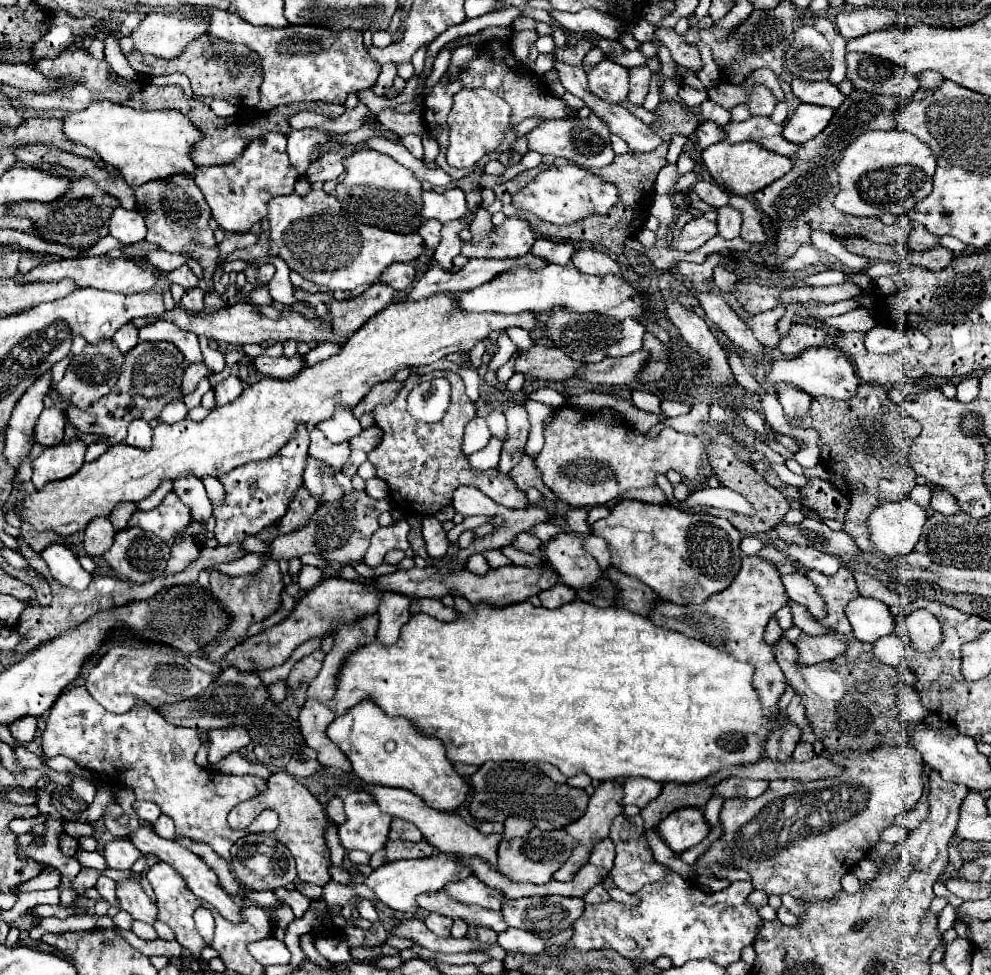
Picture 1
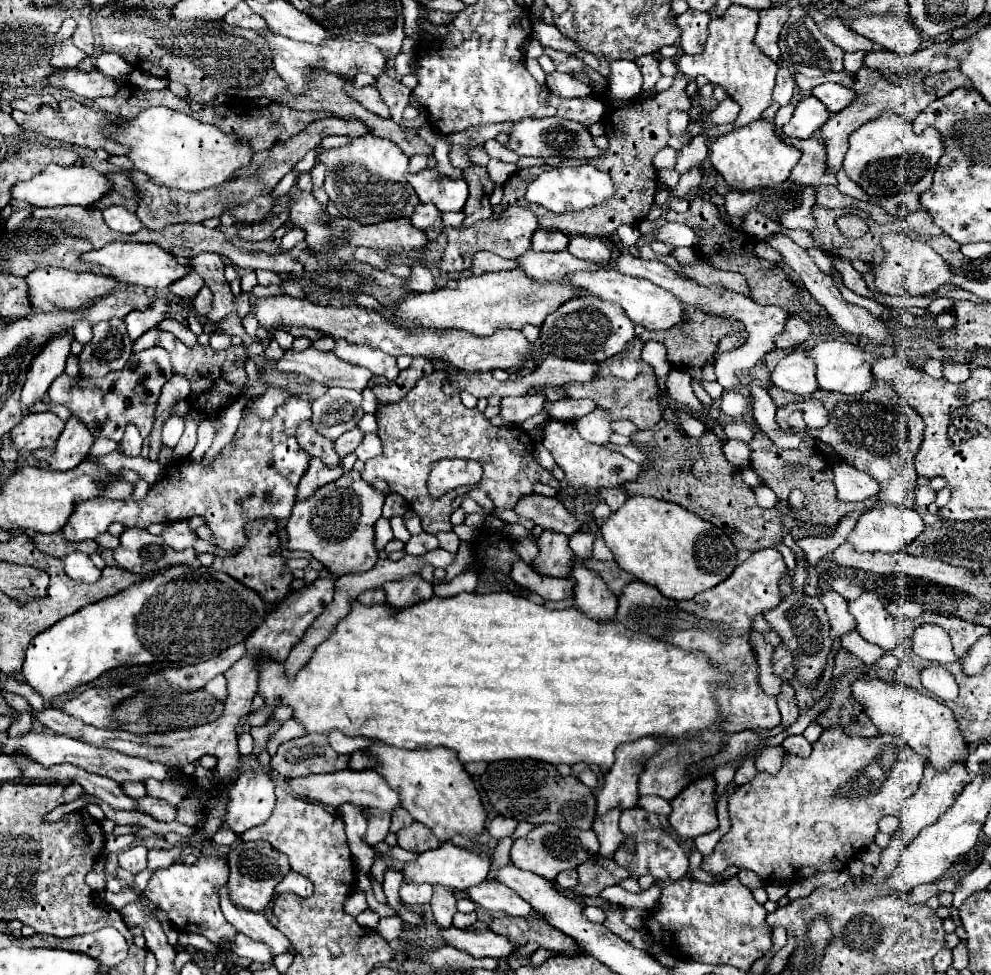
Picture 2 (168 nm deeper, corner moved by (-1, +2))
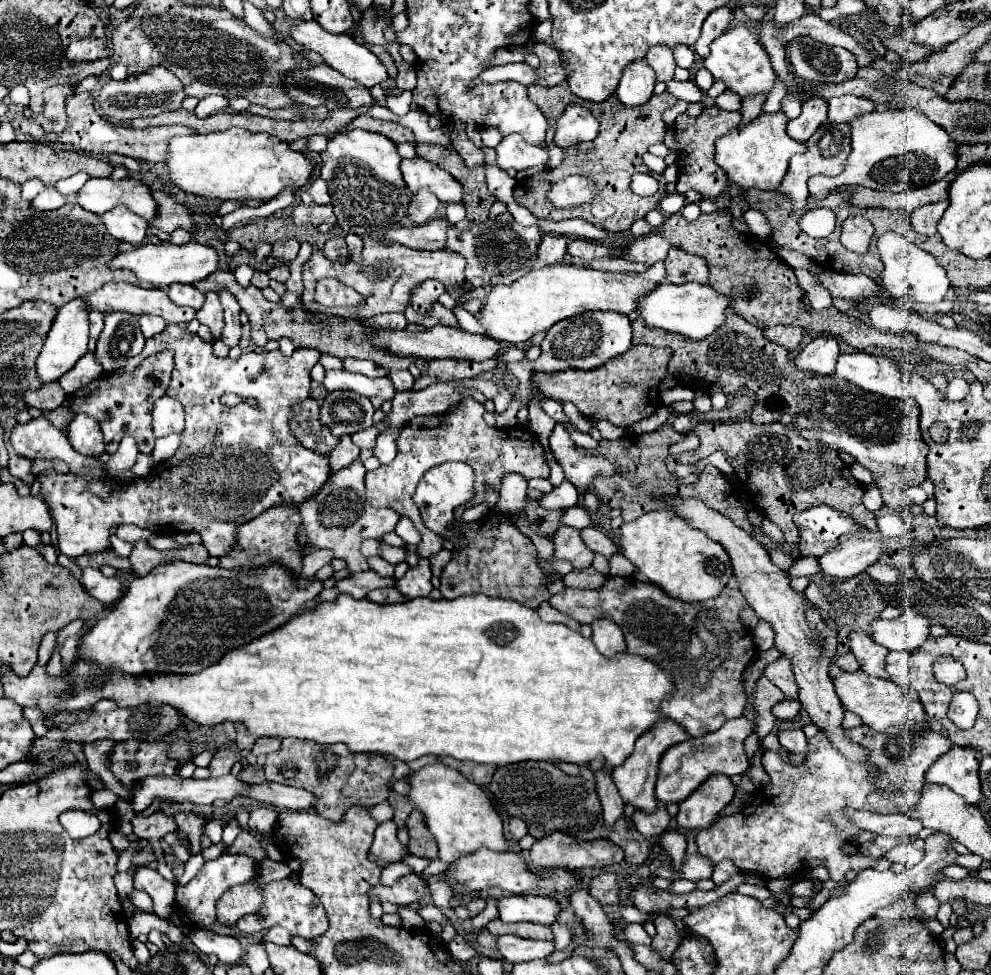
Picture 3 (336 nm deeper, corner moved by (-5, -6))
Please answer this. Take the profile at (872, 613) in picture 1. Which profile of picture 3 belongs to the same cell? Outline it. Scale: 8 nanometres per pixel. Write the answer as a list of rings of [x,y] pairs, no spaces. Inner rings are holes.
[[[908,609],[892,621],[876,619],[872,639],[890,651],[914,651],[930,639],[930,619]]]

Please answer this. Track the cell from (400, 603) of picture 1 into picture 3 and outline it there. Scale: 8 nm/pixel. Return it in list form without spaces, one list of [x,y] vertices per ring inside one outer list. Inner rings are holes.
[[[420,559],[416,567],[410,567],[406,571],[406,575],[402,579],[396,581],[396,587],[404,593],[404,597],[408,599],[416,599],[416,597],[428,597],[428,593],[432,591],[432,569],[430,569],[430,561],[428,559]]]

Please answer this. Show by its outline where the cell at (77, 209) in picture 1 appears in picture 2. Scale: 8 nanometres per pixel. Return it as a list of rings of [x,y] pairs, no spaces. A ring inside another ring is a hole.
[[[108,173],[106,177],[108,177],[108,181],[112,181],[114,189],[108,195],[102,195],[102,199],[98,203],[90,205],[90,207],[104,211],[110,205],[122,205],[122,207],[126,207],[130,211],[136,211],[138,195],[136,195],[136,189],[132,187],[130,179],[124,173]]]

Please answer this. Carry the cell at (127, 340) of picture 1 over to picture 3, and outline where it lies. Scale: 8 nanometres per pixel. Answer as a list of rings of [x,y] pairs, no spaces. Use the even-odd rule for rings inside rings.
[[[140,315],[140,327],[144,331],[144,337],[152,337],[152,335],[158,335],[160,331],[164,331],[166,323],[164,319],[160,317],[154,317],[154,315]]]

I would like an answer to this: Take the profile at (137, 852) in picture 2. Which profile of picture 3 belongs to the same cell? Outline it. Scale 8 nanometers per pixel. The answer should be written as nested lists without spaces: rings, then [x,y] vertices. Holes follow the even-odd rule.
[[[138,867],[134,873],[134,889],[146,891],[152,897],[154,913],[158,917],[164,917],[164,919],[170,917],[172,905],[174,905],[174,891],[176,891],[176,885],[172,881],[164,879],[154,869]]]

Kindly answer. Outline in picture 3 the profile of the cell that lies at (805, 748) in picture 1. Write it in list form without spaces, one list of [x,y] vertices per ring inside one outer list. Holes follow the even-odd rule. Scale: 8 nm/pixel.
[[[802,729],[780,731],[778,739],[790,753],[806,753],[806,737],[804,737]]]

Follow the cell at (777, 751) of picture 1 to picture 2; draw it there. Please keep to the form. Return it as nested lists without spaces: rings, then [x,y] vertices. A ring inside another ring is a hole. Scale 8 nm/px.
[[[788,683],[782,685],[782,691],[778,695],[778,709],[782,713],[782,721],[780,721],[782,727],[790,727],[790,725],[796,723],[800,709],[794,703],[794,689]]]

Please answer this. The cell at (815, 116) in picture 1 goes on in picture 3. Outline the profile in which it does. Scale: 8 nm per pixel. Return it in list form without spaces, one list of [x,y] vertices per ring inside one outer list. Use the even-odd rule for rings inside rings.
[[[812,97],[802,103],[802,113],[788,121],[788,135],[796,141],[806,141],[814,135],[814,131],[826,121],[826,101],[820,97]]]

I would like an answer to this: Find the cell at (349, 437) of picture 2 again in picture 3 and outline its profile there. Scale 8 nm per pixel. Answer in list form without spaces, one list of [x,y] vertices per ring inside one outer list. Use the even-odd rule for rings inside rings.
[[[372,425],[372,427],[368,427],[368,429],[364,429],[364,431],[356,431],[354,435],[352,435],[352,441],[358,445],[358,447],[362,447],[362,449],[374,449],[376,447],[376,437],[378,437],[378,429],[376,429],[376,425]]]

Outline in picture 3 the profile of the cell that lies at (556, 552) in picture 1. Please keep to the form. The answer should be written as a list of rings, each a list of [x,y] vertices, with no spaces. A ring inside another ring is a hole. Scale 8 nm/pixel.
[[[598,619],[596,623],[592,623],[592,641],[596,649],[608,659],[626,651],[622,629],[612,623],[612,619]]]

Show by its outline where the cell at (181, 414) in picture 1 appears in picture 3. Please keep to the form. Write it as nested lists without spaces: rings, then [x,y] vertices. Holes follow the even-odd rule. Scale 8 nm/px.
[[[139,453],[136,463],[131,470],[137,477],[146,477],[146,475],[152,470],[153,466],[154,461],[151,455]]]

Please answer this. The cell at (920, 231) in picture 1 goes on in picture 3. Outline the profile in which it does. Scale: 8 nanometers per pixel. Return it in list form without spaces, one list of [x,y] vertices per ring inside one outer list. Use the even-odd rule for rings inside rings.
[[[948,199],[918,207],[914,211],[914,217],[912,217],[912,223],[914,223],[916,231],[922,233],[922,235],[936,235],[936,223],[944,215],[946,207],[948,207]]]

